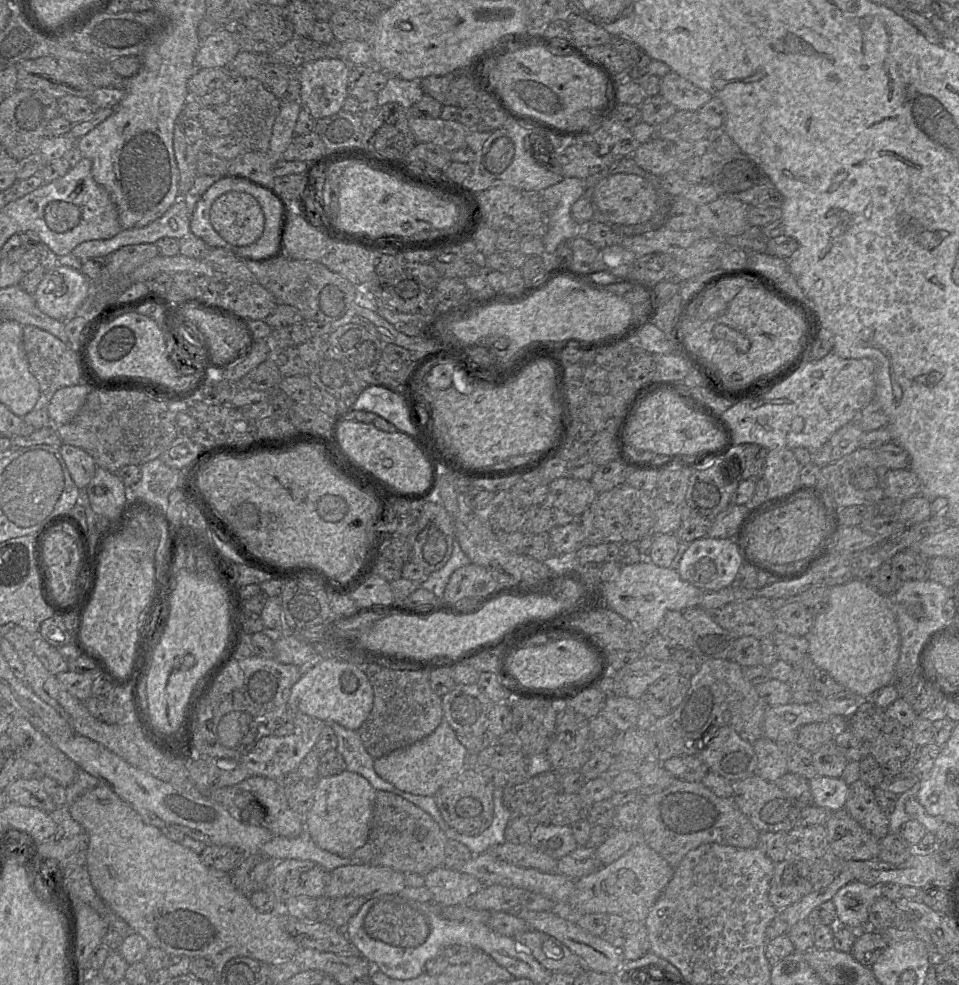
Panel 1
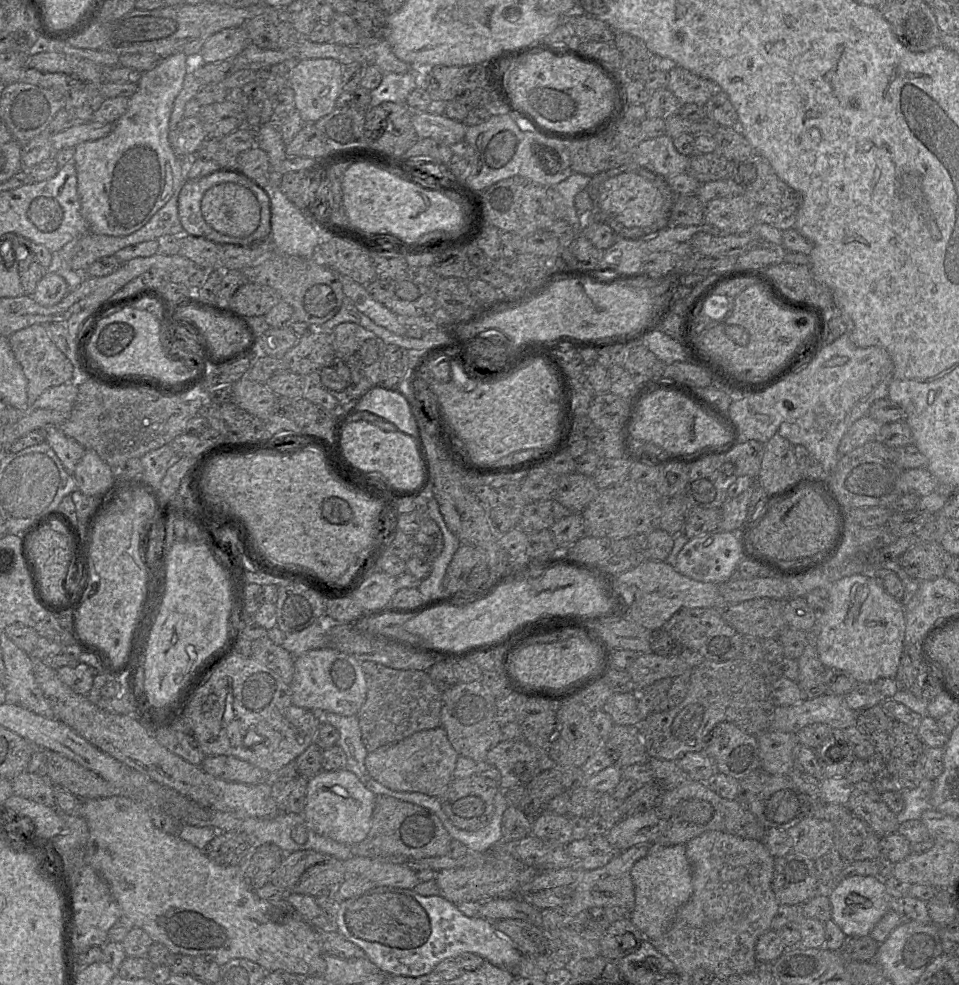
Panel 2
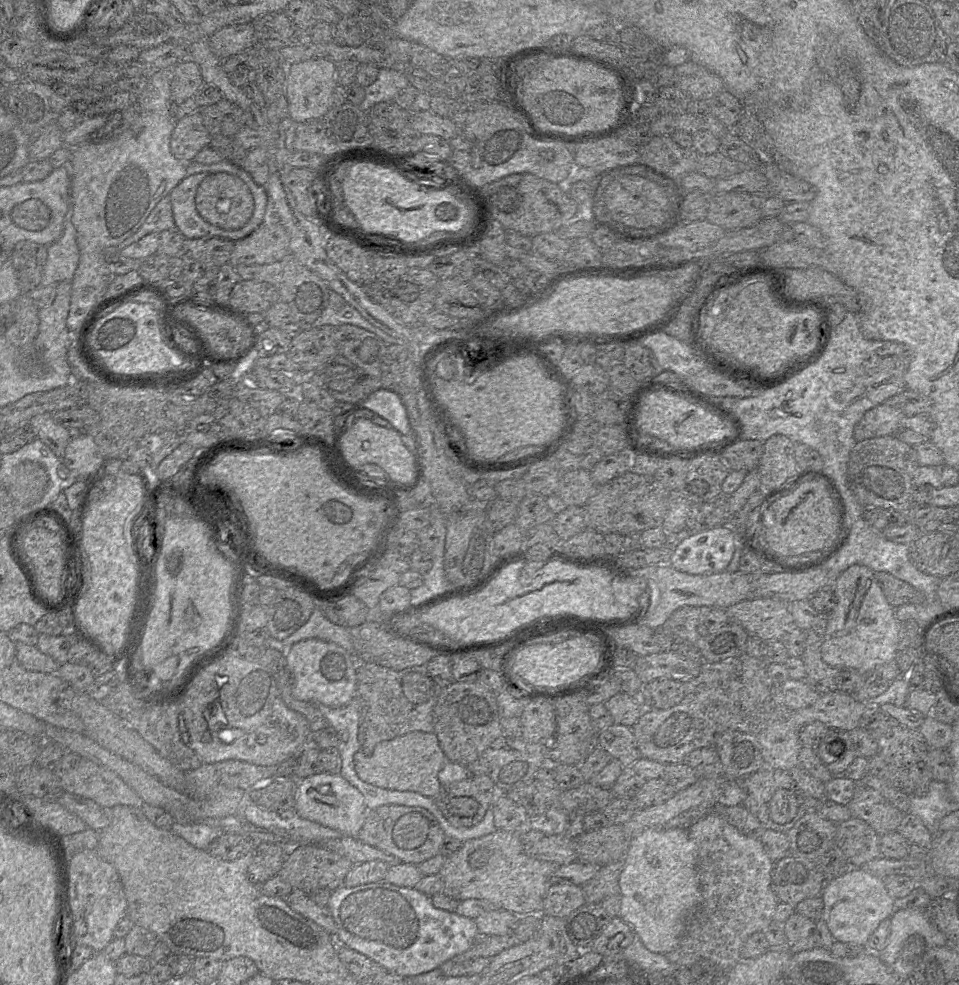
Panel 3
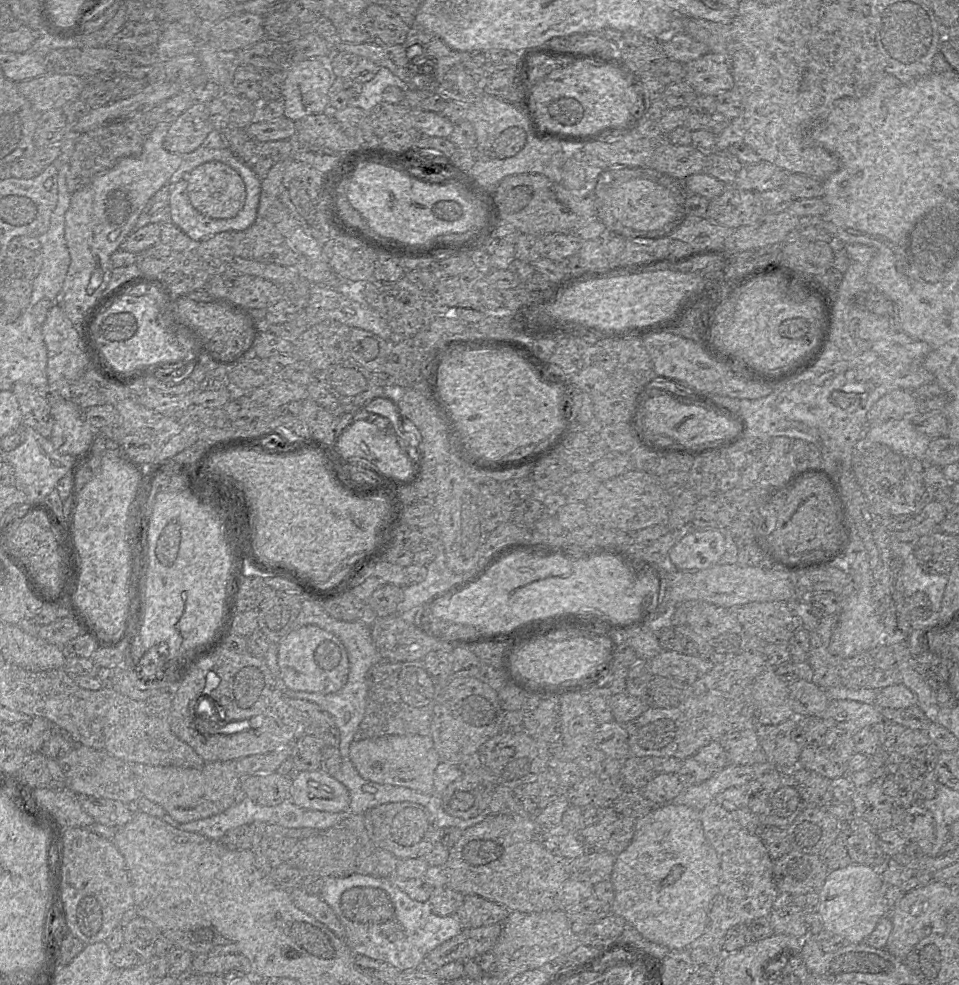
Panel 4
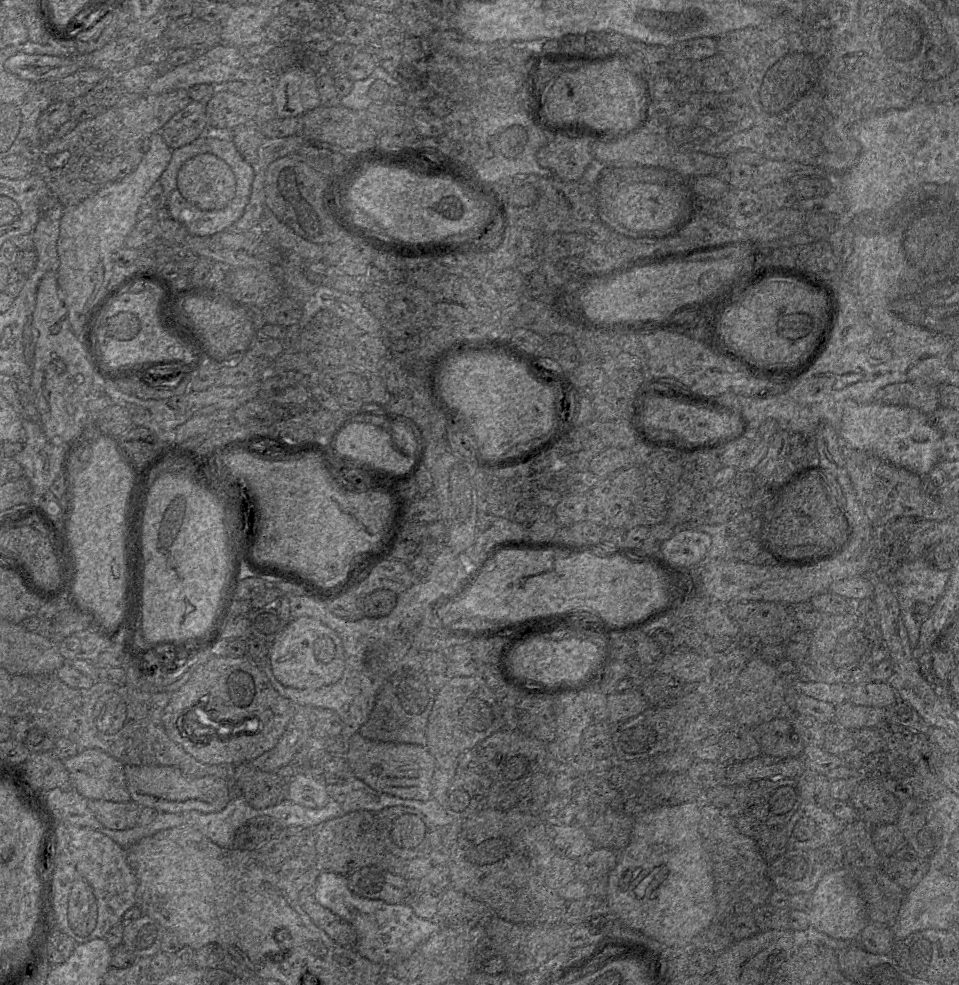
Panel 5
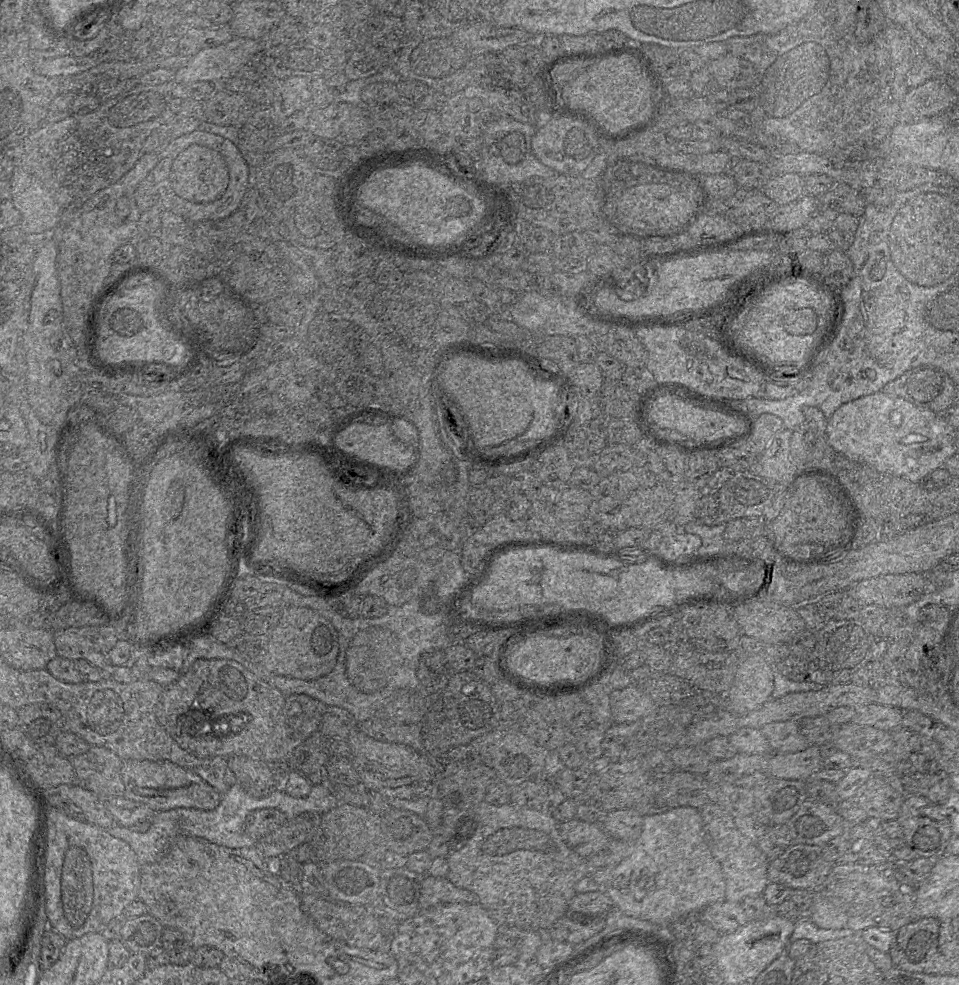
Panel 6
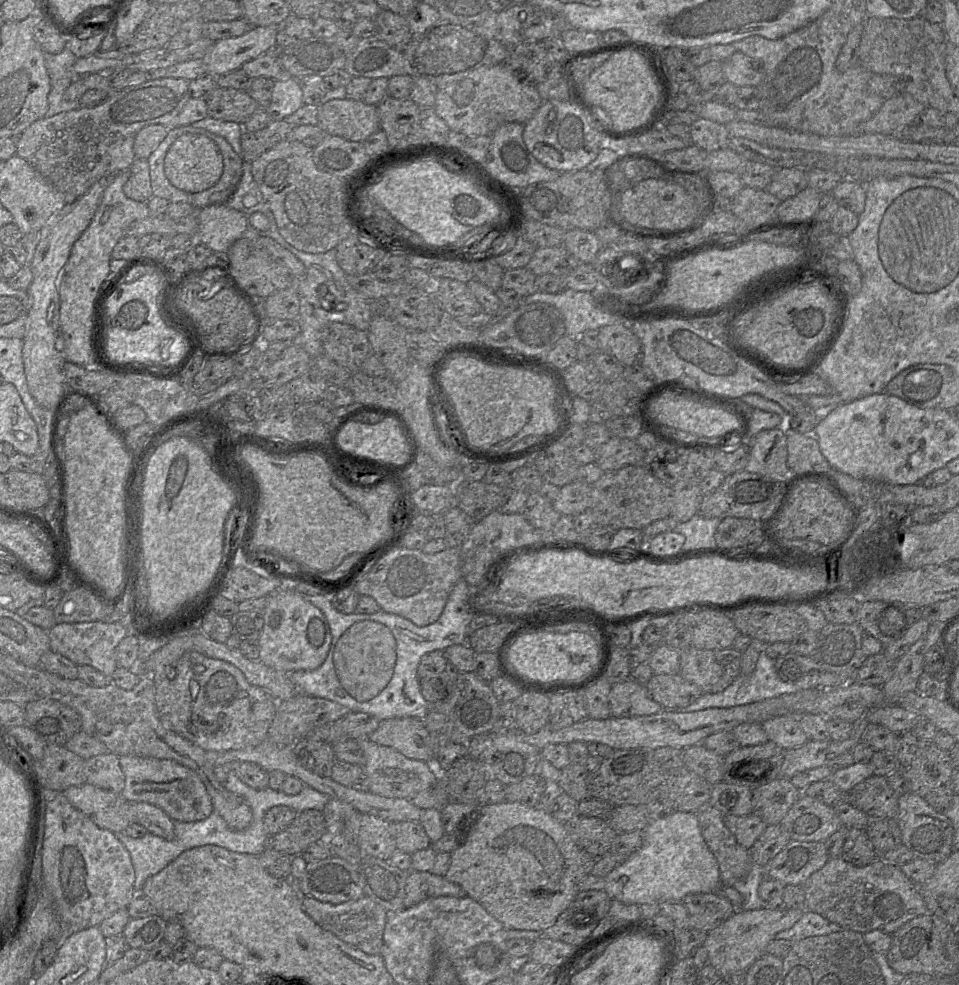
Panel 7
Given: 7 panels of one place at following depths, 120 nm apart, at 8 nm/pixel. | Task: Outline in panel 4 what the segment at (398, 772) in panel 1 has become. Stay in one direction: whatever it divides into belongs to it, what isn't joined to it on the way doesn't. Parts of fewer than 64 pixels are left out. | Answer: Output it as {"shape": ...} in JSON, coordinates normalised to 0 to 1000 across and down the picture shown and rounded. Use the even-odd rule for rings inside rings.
{"shape":[[[404,746],[387,750],[370,750],[364,768],[372,785],[394,796],[423,799],[440,806],[453,806],[453,786],[459,769],[448,746]]]}

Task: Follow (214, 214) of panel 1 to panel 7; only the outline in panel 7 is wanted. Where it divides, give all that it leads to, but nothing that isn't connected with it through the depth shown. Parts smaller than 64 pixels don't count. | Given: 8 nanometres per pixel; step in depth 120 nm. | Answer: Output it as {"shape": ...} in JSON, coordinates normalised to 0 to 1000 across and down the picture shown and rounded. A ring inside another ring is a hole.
{"shape":[[[193,135],[175,151],[171,161],[171,175],[176,185],[190,194],[208,196],[226,186],[233,175],[233,159],[226,147],[216,138]]]}

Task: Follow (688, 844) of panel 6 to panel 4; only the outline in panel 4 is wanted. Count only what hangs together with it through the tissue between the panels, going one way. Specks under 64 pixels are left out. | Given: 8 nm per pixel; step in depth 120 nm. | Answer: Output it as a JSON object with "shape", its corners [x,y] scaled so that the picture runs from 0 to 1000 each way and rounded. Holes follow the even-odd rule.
{"shape":[[[703,815],[683,817],[677,825],[662,834],[658,855],[642,868],[636,888],[640,901],[637,927],[649,931],[678,956],[699,964],[717,963],[739,937],[739,925],[749,906],[751,890],[751,873],[735,850],[731,822]]]}

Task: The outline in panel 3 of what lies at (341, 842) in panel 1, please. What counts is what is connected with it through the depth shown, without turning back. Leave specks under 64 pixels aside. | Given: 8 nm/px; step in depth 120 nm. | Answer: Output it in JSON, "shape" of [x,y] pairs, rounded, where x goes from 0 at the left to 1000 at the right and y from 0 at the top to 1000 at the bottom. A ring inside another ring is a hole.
{"shape":[[[334,783],[311,792],[308,823],[320,832],[351,843],[357,848],[372,850],[384,822],[377,805],[355,786]]]}

